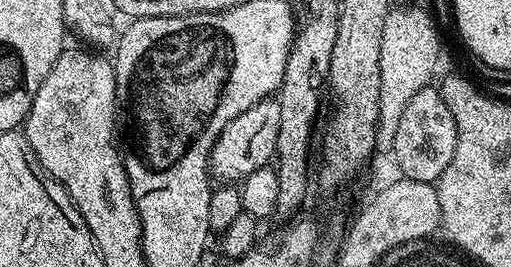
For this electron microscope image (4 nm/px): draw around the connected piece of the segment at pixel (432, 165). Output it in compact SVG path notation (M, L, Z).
M429 85L418 89L418 93L410 97L402 118L398 120L398 133L394 133L390 155L396 158L396 167L400 170L397 172L410 181L435 184L446 165L450 165L457 145L456 122L454 117L450 117L450 109L446 109L446 101L442 101L439 86Z

